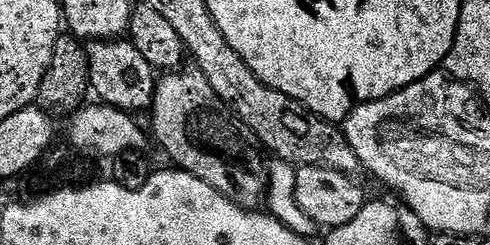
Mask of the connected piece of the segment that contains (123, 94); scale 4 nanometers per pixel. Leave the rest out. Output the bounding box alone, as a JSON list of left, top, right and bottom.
[87,38,158,114]

